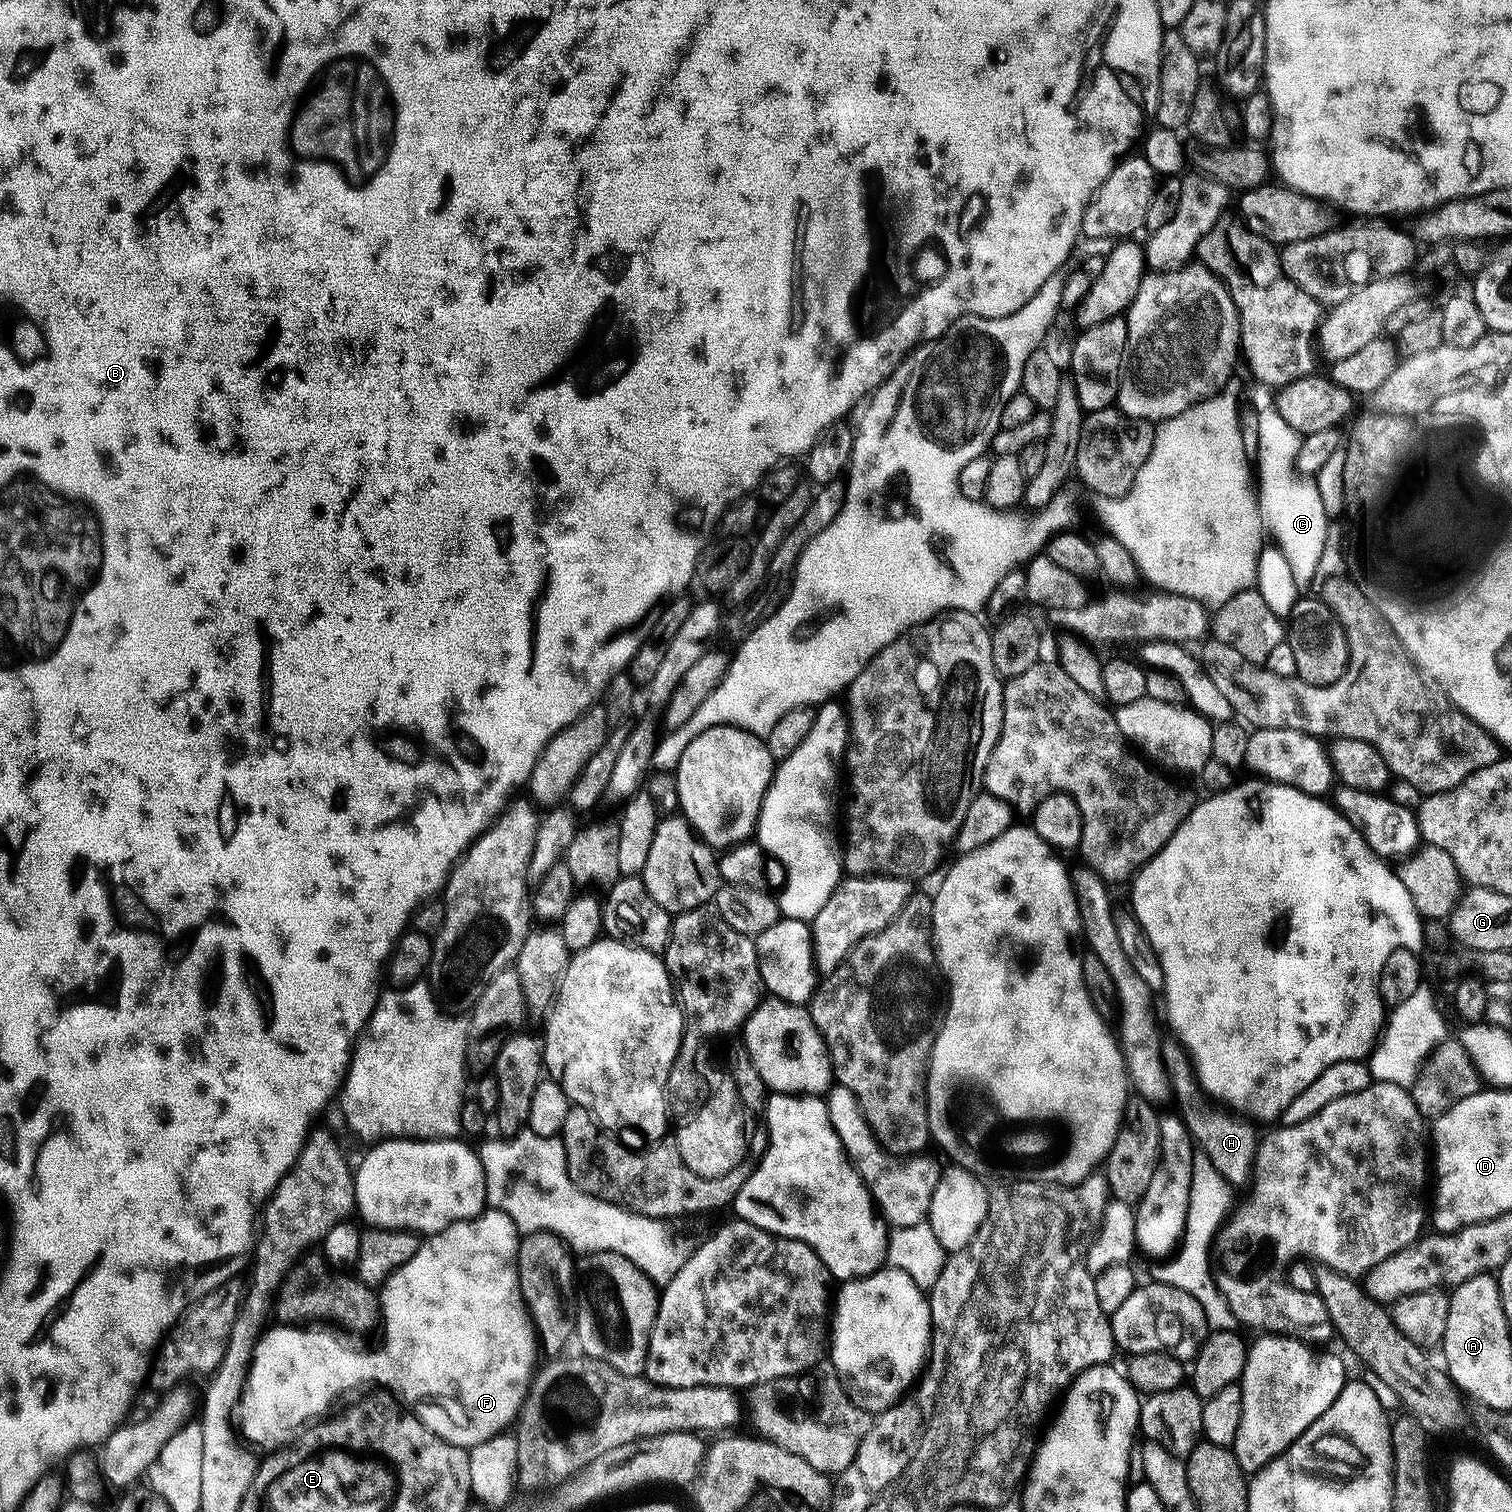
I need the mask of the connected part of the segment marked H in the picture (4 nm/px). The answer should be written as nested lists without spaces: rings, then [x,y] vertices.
[[[1172,1038],[1168,1041],[1165,1039],[1160,1045],[1160,1050],[1164,1068],[1171,1082],[1172,1098],[1173,1101],[1176,1100],[1175,1107],[1178,1115],[1186,1122],[1188,1133],[1199,1151],[1206,1153],[1210,1162],[1213,1162],[1214,1168],[1230,1186],[1247,1185],[1254,1172],[1256,1150],[1259,1144],[1260,1136],[1254,1128],[1256,1126],[1247,1117],[1234,1112],[1228,1114],[1222,1108],[1223,1105],[1211,1100],[1206,1090],[1200,1085],[1191,1057],[1179,1041]]]

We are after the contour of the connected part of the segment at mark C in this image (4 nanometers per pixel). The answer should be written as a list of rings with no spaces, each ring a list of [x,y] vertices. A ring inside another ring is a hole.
[[[1272,409],[1272,439],[1262,446],[1262,461],[1256,464],[1256,471],[1264,486],[1265,496],[1274,499],[1272,528],[1276,536],[1275,543],[1280,547],[1293,571],[1297,591],[1311,589],[1314,571],[1324,549],[1327,526],[1330,517],[1325,512],[1322,498],[1319,497],[1315,481],[1295,475],[1295,460],[1300,449],[1301,435],[1286,420]]]

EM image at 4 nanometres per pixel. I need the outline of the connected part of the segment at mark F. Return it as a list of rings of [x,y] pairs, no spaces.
[[[488,1208],[473,1220],[459,1220],[450,1226],[446,1226],[441,1232],[431,1233],[421,1243],[418,1254],[414,1254],[414,1258],[410,1258],[410,1262],[406,1262],[401,1268],[390,1273],[388,1279],[384,1281],[379,1289],[378,1299],[380,1301],[382,1326],[384,1322],[384,1352],[367,1352],[366,1349],[359,1348],[352,1341],[355,1339],[351,1335],[345,1334],[332,1326],[297,1326],[295,1324],[277,1323],[276,1328],[265,1327],[261,1331],[256,1344],[252,1347],[252,1358],[248,1362],[248,1371],[244,1374],[244,1383],[234,1405],[234,1420],[235,1423],[236,1420],[240,1423],[240,1430],[238,1426],[239,1435],[241,1437],[244,1435],[250,1443],[257,1444],[260,1448],[268,1448],[264,1450],[285,1447],[289,1442],[297,1439],[301,1429],[308,1426],[303,1426],[303,1424],[308,1424],[312,1419],[315,1421],[317,1418],[331,1413],[333,1411],[333,1409],[331,1410],[332,1403],[339,1396],[354,1391],[356,1384],[381,1384],[382,1387],[389,1388],[393,1392],[391,1395],[407,1411],[416,1416],[418,1422],[422,1422],[422,1426],[426,1426],[426,1430],[438,1434],[438,1438],[442,1438],[454,1446],[470,1449],[482,1442],[486,1442],[491,1436],[501,1435],[507,1429],[504,1427],[516,1415],[518,1417],[521,1415],[524,1400],[528,1396],[528,1385],[532,1383],[534,1375],[534,1367],[532,1368],[532,1366],[536,1358],[536,1348],[538,1352],[538,1340],[530,1323],[527,1309],[524,1307],[524,1299],[520,1293],[520,1283],[516,1273],[516,1251],[521,1239],[521,1233],[517,1232],[512,1219],[496,1208]]]

